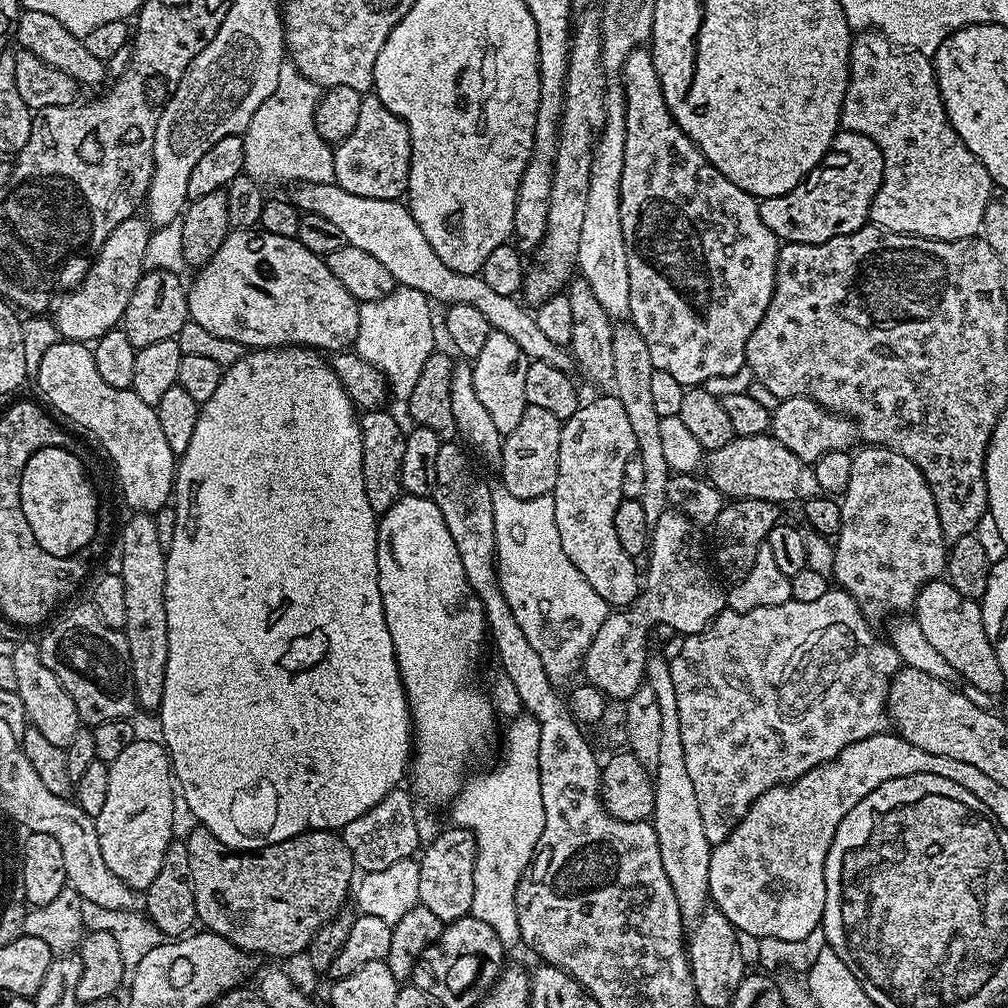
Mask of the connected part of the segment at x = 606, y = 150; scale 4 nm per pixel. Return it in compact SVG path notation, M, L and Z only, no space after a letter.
M620 86L608 89L604 97L606 118L596 140L594 158L590 166L590 199L586 201L586 218L582 221L582 238L578 238L579 275L585 278L602 309L611 318L628 316L630 310L630 270L626 266L626 242L622 238L622 210L620 183L624 173L626 154L626 106L624 90Z

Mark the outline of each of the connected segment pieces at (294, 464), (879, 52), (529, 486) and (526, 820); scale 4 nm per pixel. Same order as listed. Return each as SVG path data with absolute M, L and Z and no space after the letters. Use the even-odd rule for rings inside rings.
M285 346L282 348L257 348L245 351L244 357L224 369L224 377L218 382L218 390L200 405L198 426L194 426L194 434L190 437L190 446L186 446L183 456L176 465L176 483L174 485L174 507L176 509L176 525L174 538L167 545L164 561L166 562L166 626L168 627L168 661L166 662L166 678L162 690L162 702L158 709L160 716L160 732L162 743L168 749L168 759L172 761L172 775L178 785L178 792L184 795L188 808L192 811L195 823L199 827L210 830L229 850L255 852L268 844L286 842L303 832L326 832L341 830L354 818L366 814L372 806L377 806L386 794L405 783L410 772L412 758L412 715L408 709L408 699L402 686L400 667L394 654L394 642L390 638L390 630L386 626L386 614L382 606L382 594L378 590L378 558L376 557L376 525L378 514L370 506L366 498L366 486L362 482L362 433L358 419L358 408L352 403L336 376L331 363L317 349L301 346Z
M875 30L857 31L852 41L850 74L840 111L840 126L845 132L857 132L870 138L878 150L882 150L884 177L872 203L870 217L875 227L900 232L903 236L921 236L924 240L971 240L981 235L994 185L986 166L982 166L966 142L958 138L954 126L948 121L936 70L929 57L899 49Z
M528 406L522 414L518 427L503 437L500 445L499 483L514 498L542 498L550 496L558 482L558 442L560 441L561 421L541 410L539 406Z
M524 714L508 728L508 741L504 744L504 757L497 768L484 772L465 783L462 791L456 795L450 811L457 825L467 828L476 838L476 869L474 870L474 902L470 915L478 918L478 922L486 922L494 934L498 934L498 942L506 950L520 948L522 941L518 930L518 910L516 909L516 891L520 879L532 855L536 852L536 844L542 838L544 829L544 811L542 810L542 786L538 774L538 742L540 741L540 723L531 715Z

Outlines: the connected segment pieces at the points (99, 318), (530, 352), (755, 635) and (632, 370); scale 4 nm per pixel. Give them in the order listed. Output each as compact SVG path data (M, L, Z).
M137 214L126 218L126 222L119 224L114 234L106 238L106 242L89 263L83 282L65 291L55 305L54 323L63 339L95 342L123 321L126 306L130 306L130 294L134 294L134 286L138 286L145 273L143 258L153 231L153 225L143 215Z
M300 182L292 190L290 199L301 213L318 214L340 227L342 235L346 237L346 244L358 246L358 250L366 250L366 254L378 258L378 262L382 262L382 266L390 270L399 287L422 290L422 294L426 294L429 300L441 300L444 306L474 306L474 310L486 314L486 322L490 322L495 331L514 338L514 342L518 342L518 346L522 346L522 350L528 355L529 361L550 362L550 366L558 366L558 370L563 372L573 371L574 361L569 349L546 338L546 333L538 330L535 315L516 296L496 293L493 288L486 286L479 274L471 276L450 270L450 266L446 266L446 262L442 262L442 258L434 254L434 246L426 242L426 234L422 234L418 222L414 222L407 203L382 198L358 198L358 194L342 190L342 186L335 182Z
M839 586L829 587L826 594L822 594L822 598L816 599L815 602L798 602L797 600L790 599L786 601L782 606L766 606L765 608L759 608L758 610L746 610L745 612L733 612L731 610L725 610L720 613L719 616L713 618L709 622L707 628L703 628L702 631L694 633L693 636L683 637L682 643L684 645L680 648L680 653L676 657L671 657L670 663L672 666L672 677L674 678L674 694L678 694L678 718L680 719L680 725L682 726L682 750L686 750L686 771L690 773L690 782L694 782L694 795L698 797L698 811L702 814L702 826L706 830L706 838L713 845L717 845L723 842L730 833L734 830L734 826L738 826L738 822L748 813L750 806L760 797L763 792L775 788L777 784L783 784L785 782L791 782L799 778L802 774L806 774L810 770L814 770L820 764L825 764L834 759L839 752L846 750L846 746L850 746L854 742L858 742L862 738L870 738L874 734L885 731L889 727L890 721L888 719L888 685L892 683L897 672L902 667L902 658L892 648L891 643L879 640L878 637L872 633L873 625L870 623L864 611L858 606L858 602L855 598L845 592L843 588Z
M631 324L617 325L613 332L612 349L614 355L613 389L614 394L625 407L630 426L633 427L636 440L637 455L645 471L644 490L639 498L642 510L645 511L646 526L651 532L658 524L658 518L668 510L668 490L672 471L666 465L663 457L662 438L659 433L660 416L654 407L651 397L651 379L655 368L650 359L650 352L646 342L636 327Z

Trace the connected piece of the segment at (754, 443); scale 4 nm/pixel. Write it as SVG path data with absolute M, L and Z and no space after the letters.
M771 434L735 436L726 446L713 449L706 458L704 470L710 484L727 499L803 502L821 495L815 467L804 463Z

